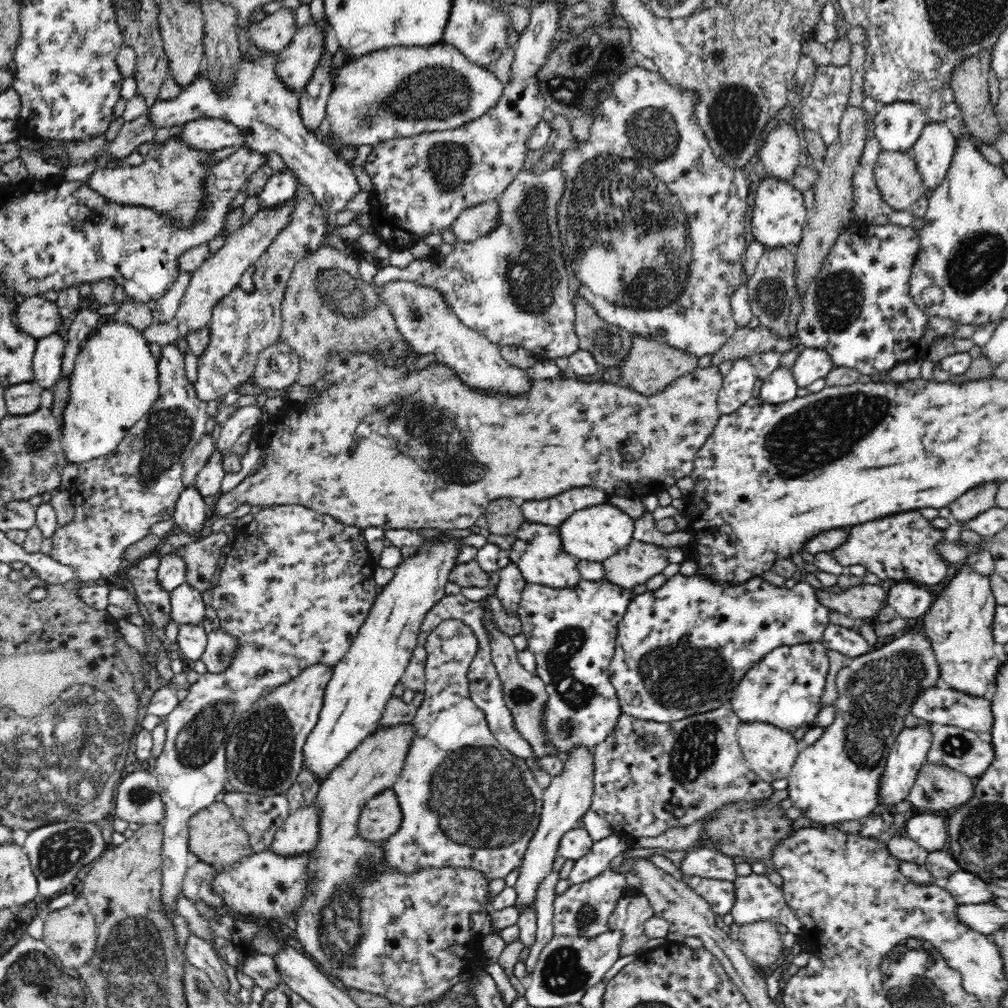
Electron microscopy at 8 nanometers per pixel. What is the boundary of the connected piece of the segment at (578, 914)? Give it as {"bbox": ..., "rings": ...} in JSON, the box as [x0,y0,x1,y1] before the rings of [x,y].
{"bbox":[553,868,628,937],"rings":[[[614,868],[606,869],[590,880],[570,884],[553,902],[553,925],[556,936],[594,937],[608,931],[608,916],[614,912],[617,900],[628,892],[626,877]]]}

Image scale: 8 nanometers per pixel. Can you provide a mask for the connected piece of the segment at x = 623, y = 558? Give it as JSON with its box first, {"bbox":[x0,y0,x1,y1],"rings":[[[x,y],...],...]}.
{"bbox":[601,540,670,590],"rings":[[[632,540],[626,548],[622,548],[617,554],[610,556],[601,564],[604,566],[607,581],[621,588],[632,590],[633,587],[645,584],[648,579],[662,575],[670,561],[668,561],[666,549],[654,544]]]}

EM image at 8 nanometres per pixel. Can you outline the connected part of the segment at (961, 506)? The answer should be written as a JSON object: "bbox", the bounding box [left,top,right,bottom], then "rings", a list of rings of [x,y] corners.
{"bbox":[947,483,998,525],"rings":[[[998,483],[980,485],[959,496],[947,507],[958,522],[962,525],[968,524],[968,521],[994,507],[996,490],[998,490]]]}

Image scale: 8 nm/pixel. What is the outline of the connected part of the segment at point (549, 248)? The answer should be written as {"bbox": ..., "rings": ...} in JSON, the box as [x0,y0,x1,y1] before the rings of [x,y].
{"bbox":[371,162,579,358],"rings":[[[550,162],[550,168],[543,173],[532,175],[532,172],[520,172],[516,175],[516,180],[510,184],[509,188],[501,195],[499,201],[499,225],[486,236],[481,236],[472,242],[463,243],[458,242],[454,245],[454,250],[449,255],[444,255],[444,258],[439,260],[426,259],[414,259],[404,269],[400,269],[391,266],[387,263],[378,265],[376,274],[372,279],[371,286],[384,286],[385,284],[394,281],[410,281],[416,283],[416,285],[422,285],[424,287],[430,287],[438,294],[444,297],[444,303],[456,313],[456,318],[461,320],[461,324],[468,326],[476,333],[485,336],[488,340],[491,340],[494,344],[500,346],[516,345],[526,350],[534,350],[536,356],[546,356],[546,358],[564,358],[574,354],[579,349],[579,340],[575,333],[575,308],[573,305],[573,299],[576,297],[574,292],[571,292],[569,287],[568,272],[564,255],[562,255],[562,243],[560,240],[560,231],[558,231],[558,200],[562,197],[564,191],[564,172],[560,169],[552,167],[553,163]]]}

